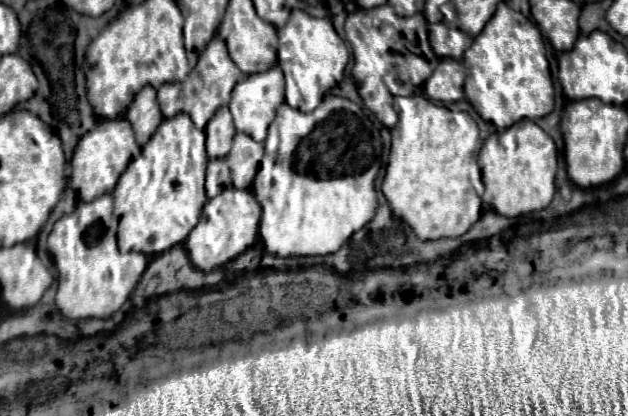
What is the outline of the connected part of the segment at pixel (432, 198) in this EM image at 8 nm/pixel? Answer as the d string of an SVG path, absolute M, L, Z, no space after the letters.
M422 95L396 97L394 105L398 109L398 123L392 129L392 151L382 183L382 192L388 199L392 213L404 219L422 241L464 235L478 221L478 217L482 217L486 211L494 211L483 205L482 195L485 187L480 169L473 169L474 174L471 175L466 169L470 155L474 157L483 144L476 121L464 111L454 113L442 105L434 105Z

